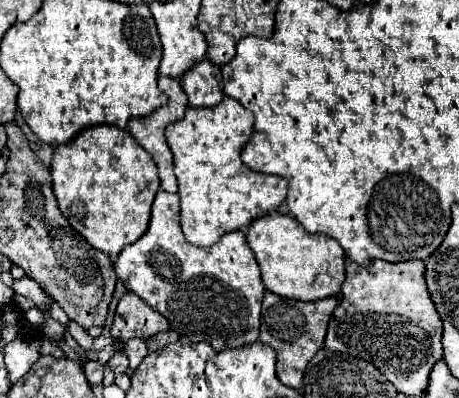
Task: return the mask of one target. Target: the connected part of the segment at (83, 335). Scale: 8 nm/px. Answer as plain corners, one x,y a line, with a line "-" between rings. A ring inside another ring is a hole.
70,322
68,324
68,330
70,330
70,334
72,334
72,338
84,349
88,350
93,344
93,338
88,336
88,332
82,328
82,326
78,326
78,324
74,324
74,322

